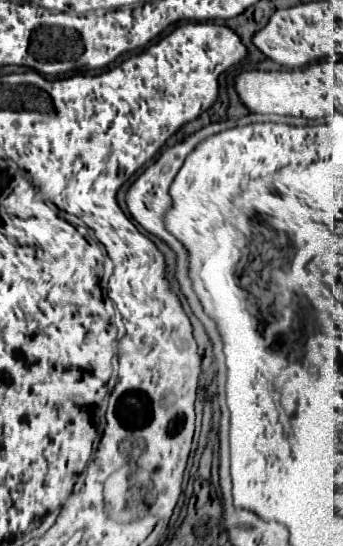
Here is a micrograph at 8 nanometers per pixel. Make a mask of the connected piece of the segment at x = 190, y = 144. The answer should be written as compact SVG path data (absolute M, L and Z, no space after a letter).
M224 121L224 123L212 123L212 125L206 125L206 127L202 127L200 131L196 131L194 135L190 135L186 141L182 141L182 143L178 143L178 145L174 145L174 147L170 147L170 149L166 149L160 157L158 157L158 161L154 161L154 165L150 165L134 183L132 183L132 187L128 189L128 193L126 193L126 205L128 205L128 211L130 211L130 215L132 215L132 219L136 221L136 223L140 223L148 233L152 233L152 235L156 235L156 237L160 237L162 241L166 241L174 251L176 251L176 255L178 255L178 281L180 281L180 285L178 285L178 289L184 293L184 295L188 295L192 301L194 301L194 297L192 297L192 293L190 293L190 273L188 273L188 249L164 227L164 221L162 221L162 213L166 213L168 211L168 207L170 207L170 195L168 195L168 187L170 187L170 183L174 181L174 177L176 177L176 173L178 173L178 169L182 167L182 163L184 163L184 159L186 159L186 155L200 143L200 141L204 141L206 137L210 137L212 133L218 133L218 131L222 131L222 129L226 129L226 127L232 127L232 125L236 125L236 121Z

